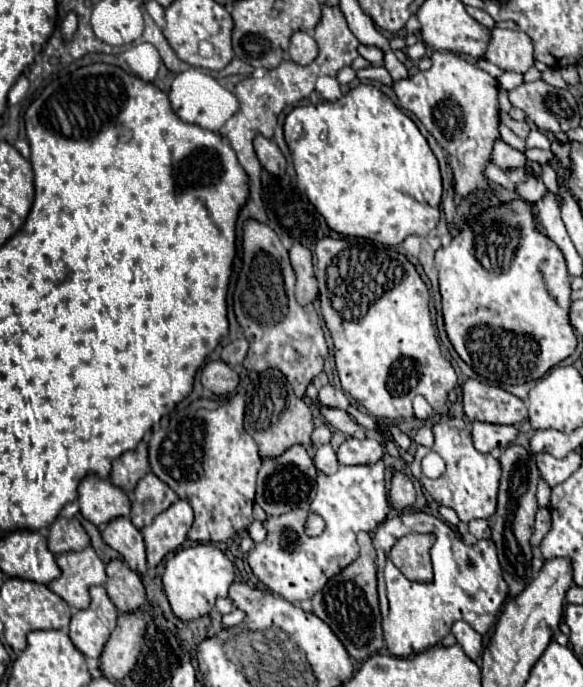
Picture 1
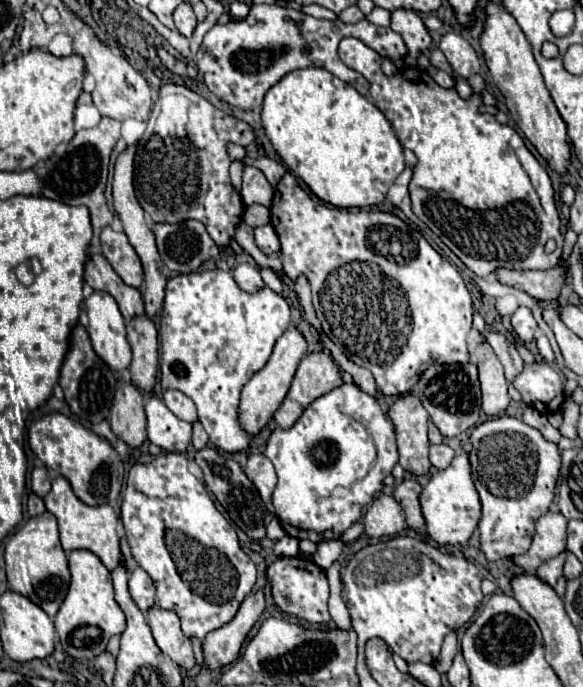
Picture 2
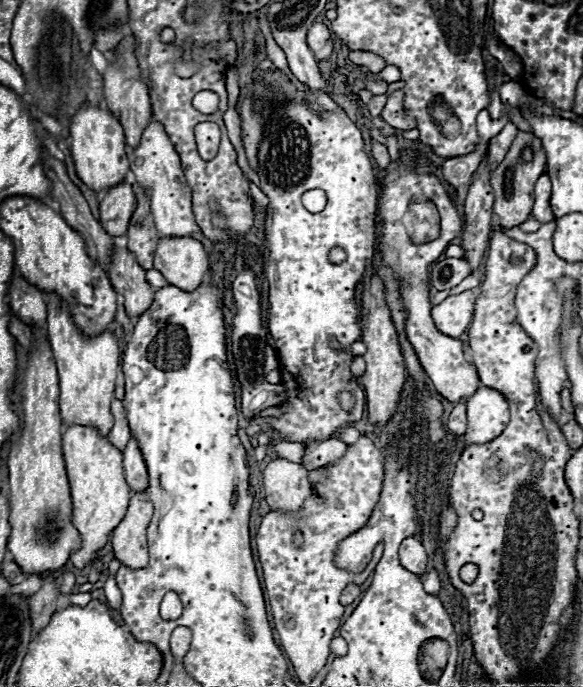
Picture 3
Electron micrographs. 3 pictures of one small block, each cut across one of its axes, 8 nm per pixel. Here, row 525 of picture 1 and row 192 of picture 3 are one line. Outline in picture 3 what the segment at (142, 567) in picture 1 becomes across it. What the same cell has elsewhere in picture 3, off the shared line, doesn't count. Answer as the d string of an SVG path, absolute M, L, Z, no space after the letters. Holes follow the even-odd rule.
M128 182L110 188L100 202L100 226L112 236L124 236L134 206L136 198Z

